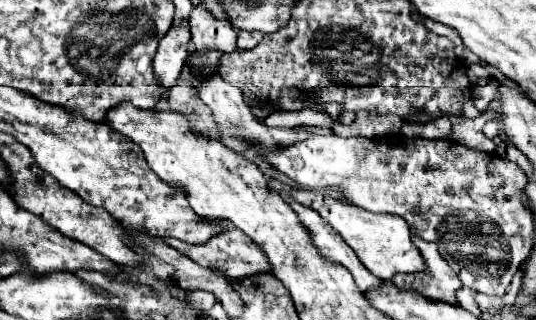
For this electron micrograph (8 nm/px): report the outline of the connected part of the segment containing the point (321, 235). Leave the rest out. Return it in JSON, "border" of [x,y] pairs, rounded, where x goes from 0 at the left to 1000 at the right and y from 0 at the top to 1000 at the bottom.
{"border":[[[532,616],[532,628],[547,647],[547,659],[558,672],[562,697],[584,734],[584,759],[591,759],[599,797],[610,803],[614,816],[629,816],[629,822],[644,828],[655,847],[666,897],[677,916],[711,884],[711,872],[703,872],[700,859],[688,859],[688,847],[681,847],[681,828],[666,809],[666,797],[655,784],[655,772],[636,747],[636,734],[629,734],[629,722],[621,722],[614,703],[606,703],[603,684],[588,659],[550,634],[543,616]]]}

